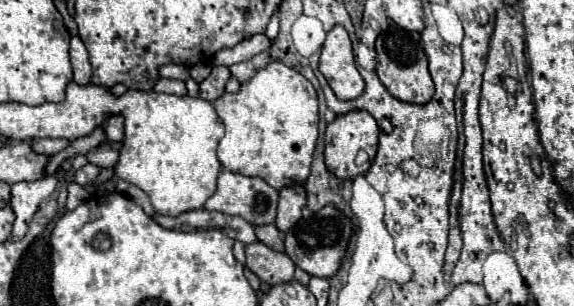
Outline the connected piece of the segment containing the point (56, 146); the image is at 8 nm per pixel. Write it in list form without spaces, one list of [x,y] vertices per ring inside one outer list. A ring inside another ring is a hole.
[[[43,138],[43,140],[31,140],[33,142],[33,150],[41,150],[41,154],[57,154],[61,152],[65,146],[69,146],[69,140],[49,140],[49,138]]]

